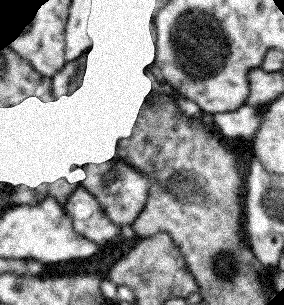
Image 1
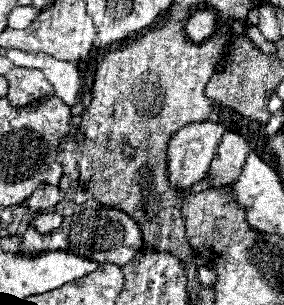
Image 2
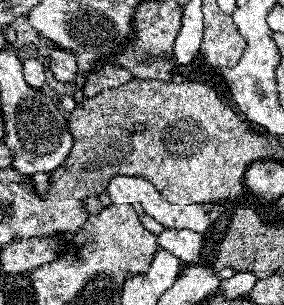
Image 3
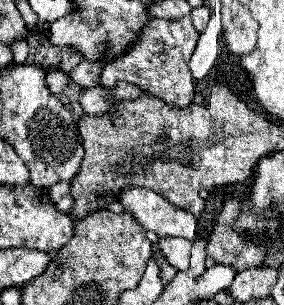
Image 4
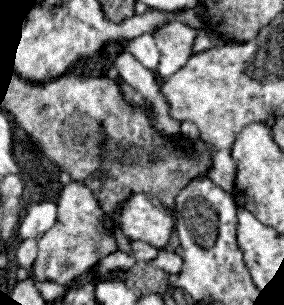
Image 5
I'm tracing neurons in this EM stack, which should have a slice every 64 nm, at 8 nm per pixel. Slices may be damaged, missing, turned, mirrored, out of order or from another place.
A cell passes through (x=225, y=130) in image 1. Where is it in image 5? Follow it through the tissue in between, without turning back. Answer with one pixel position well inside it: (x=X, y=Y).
(x=39, y=218)

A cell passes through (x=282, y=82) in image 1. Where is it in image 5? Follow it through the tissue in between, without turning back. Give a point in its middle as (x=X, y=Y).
(x=80, y=239)

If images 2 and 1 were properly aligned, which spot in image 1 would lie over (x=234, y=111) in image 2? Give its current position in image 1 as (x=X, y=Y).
(x=132, y=253)

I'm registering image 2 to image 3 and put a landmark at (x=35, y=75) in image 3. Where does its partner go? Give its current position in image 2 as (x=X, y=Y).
(x=44, y=217)

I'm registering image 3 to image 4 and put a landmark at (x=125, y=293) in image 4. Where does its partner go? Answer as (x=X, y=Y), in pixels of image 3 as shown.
(x=138, y=283)

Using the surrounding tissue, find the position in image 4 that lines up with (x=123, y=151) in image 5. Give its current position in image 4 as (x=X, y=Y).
(x=162, y=158)

